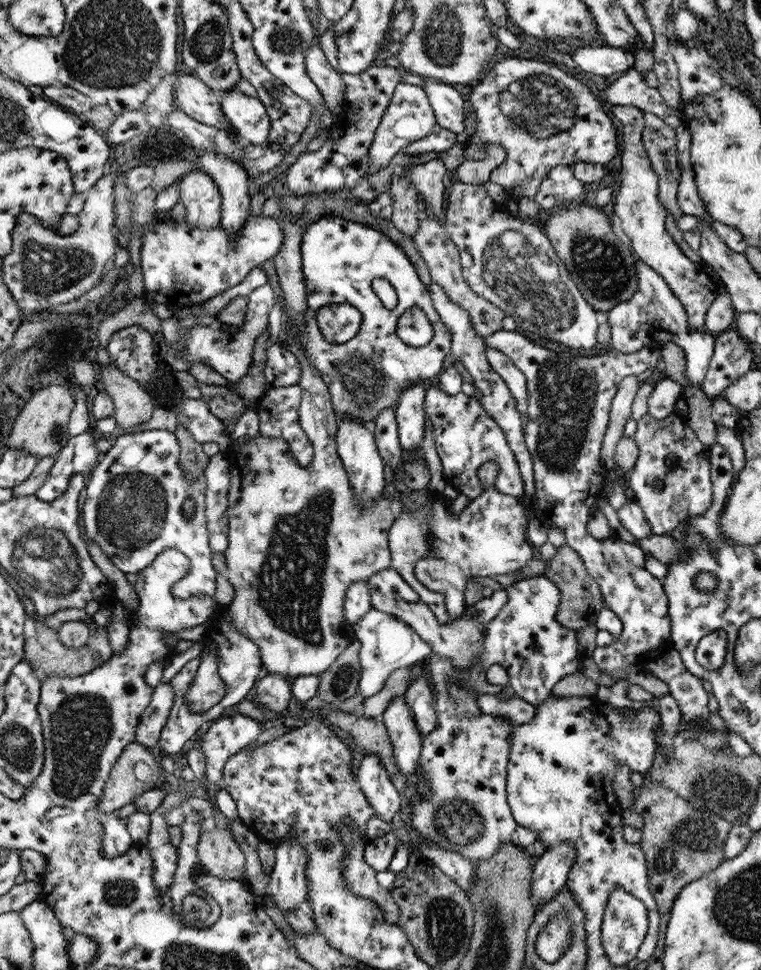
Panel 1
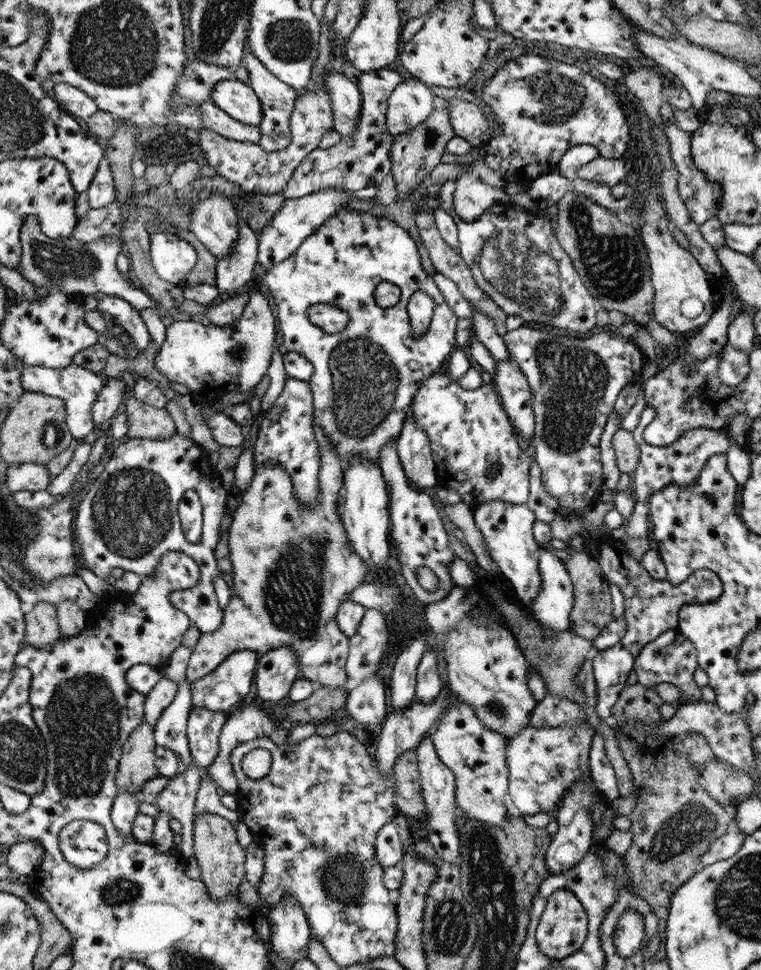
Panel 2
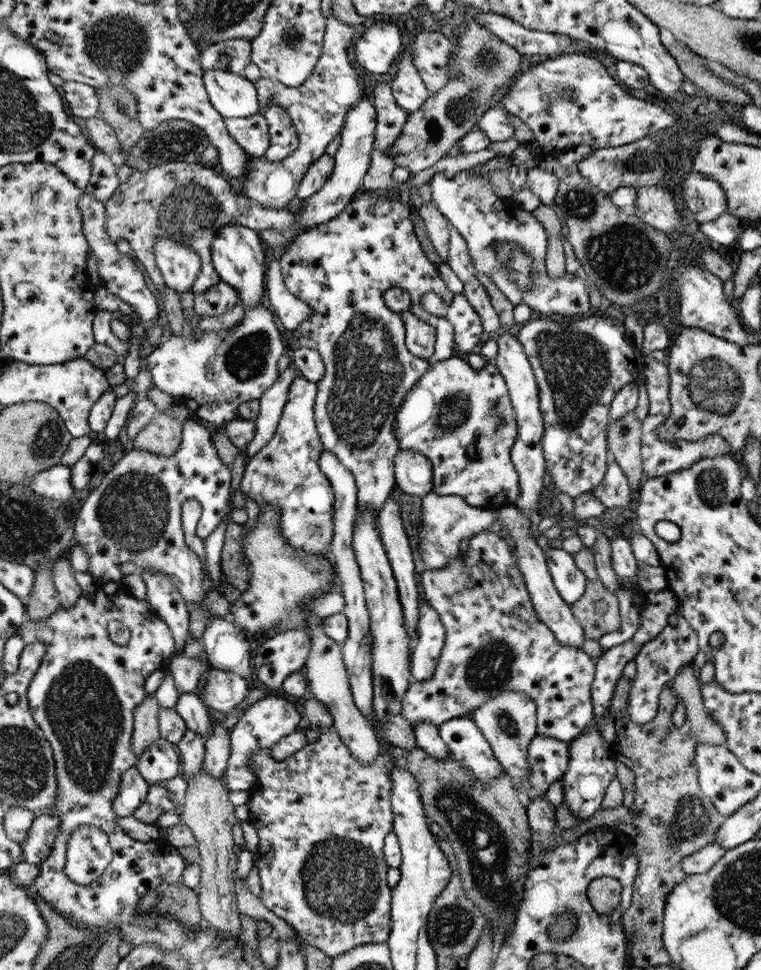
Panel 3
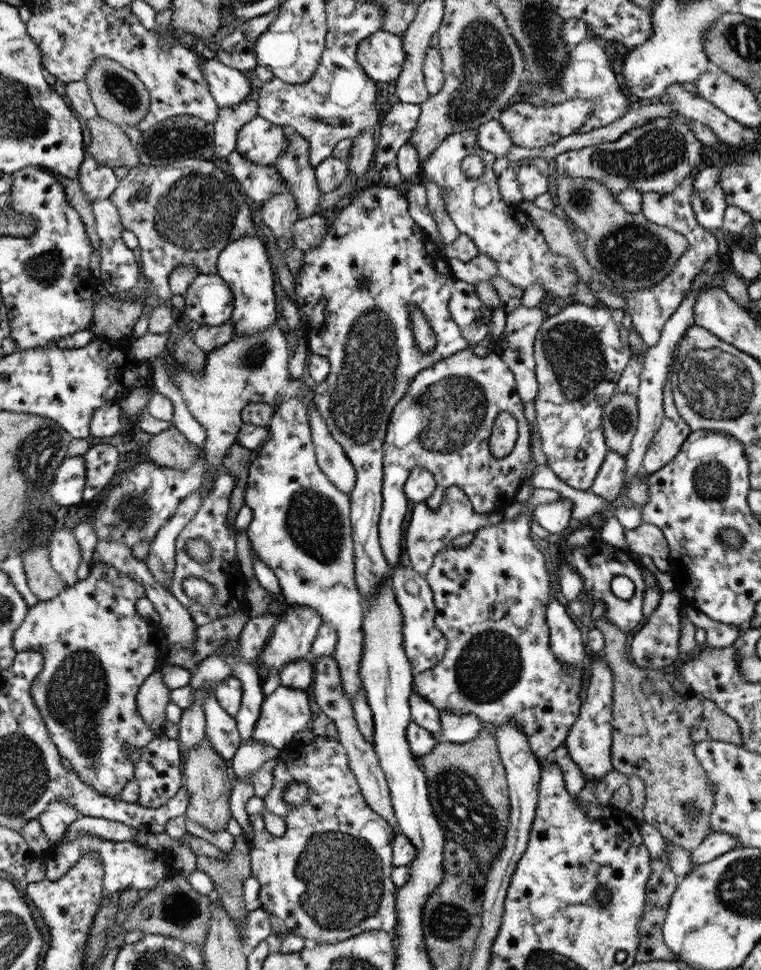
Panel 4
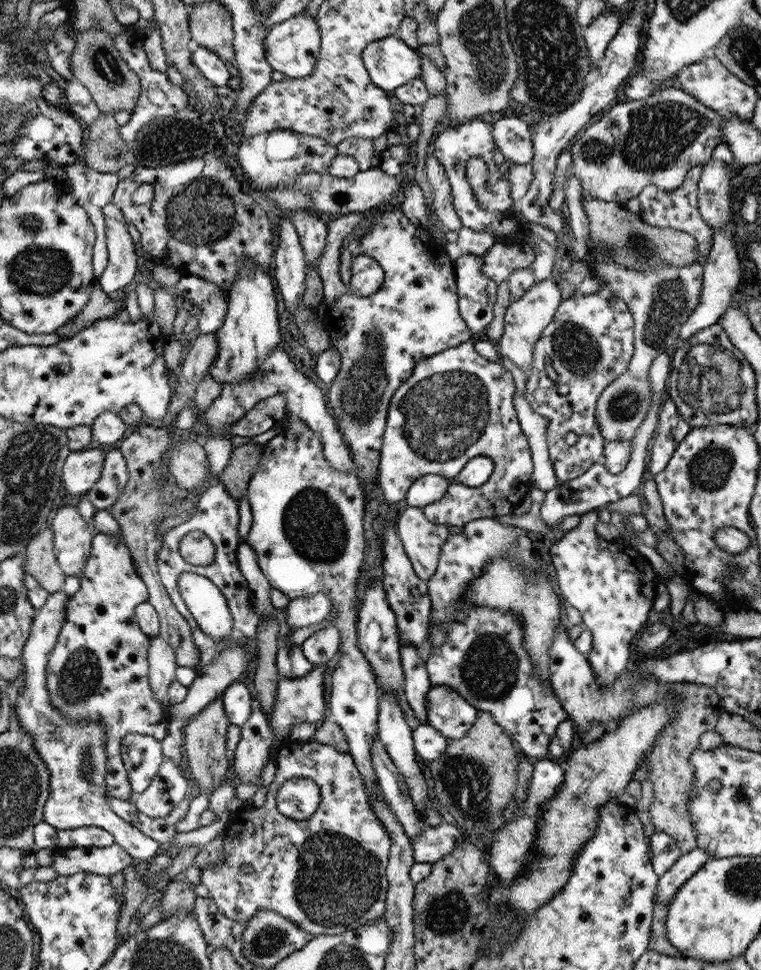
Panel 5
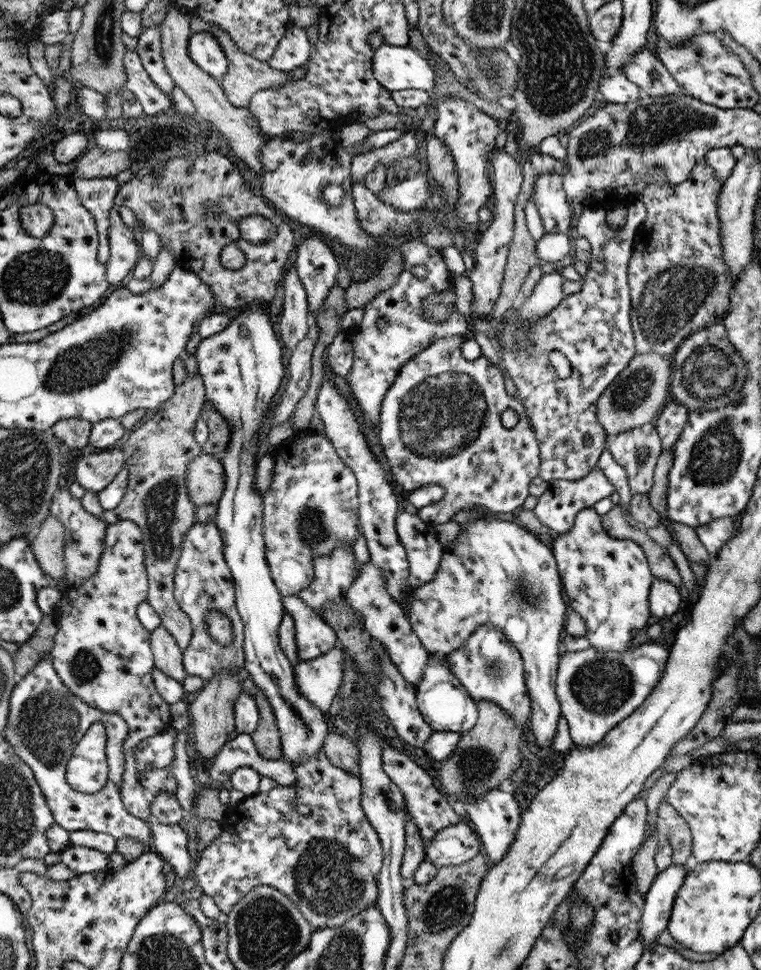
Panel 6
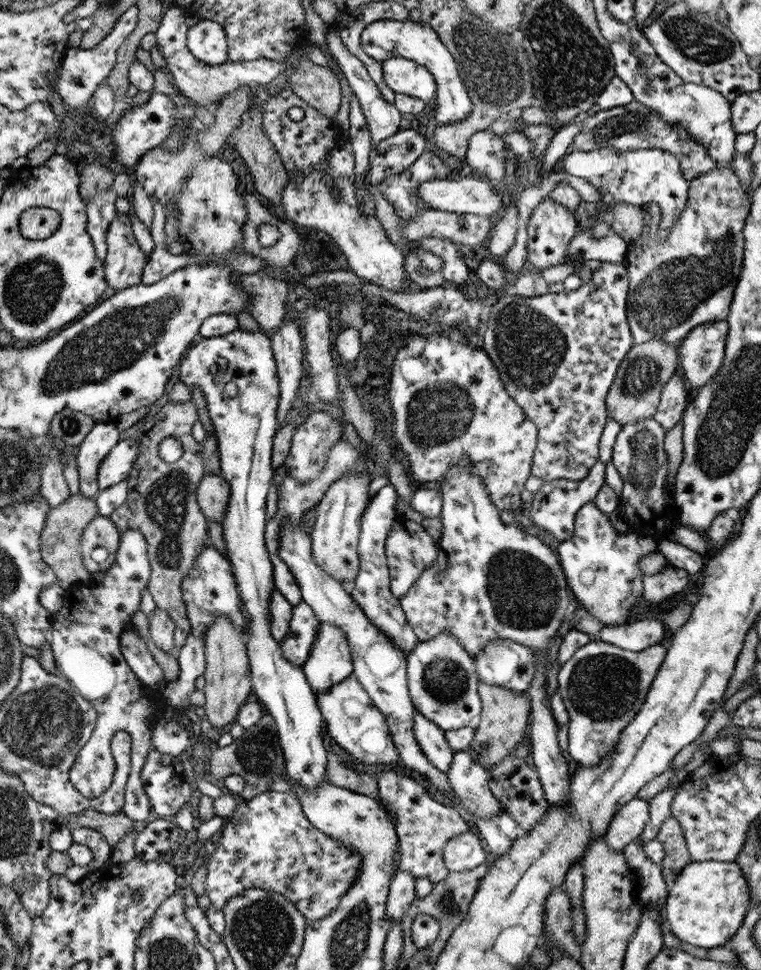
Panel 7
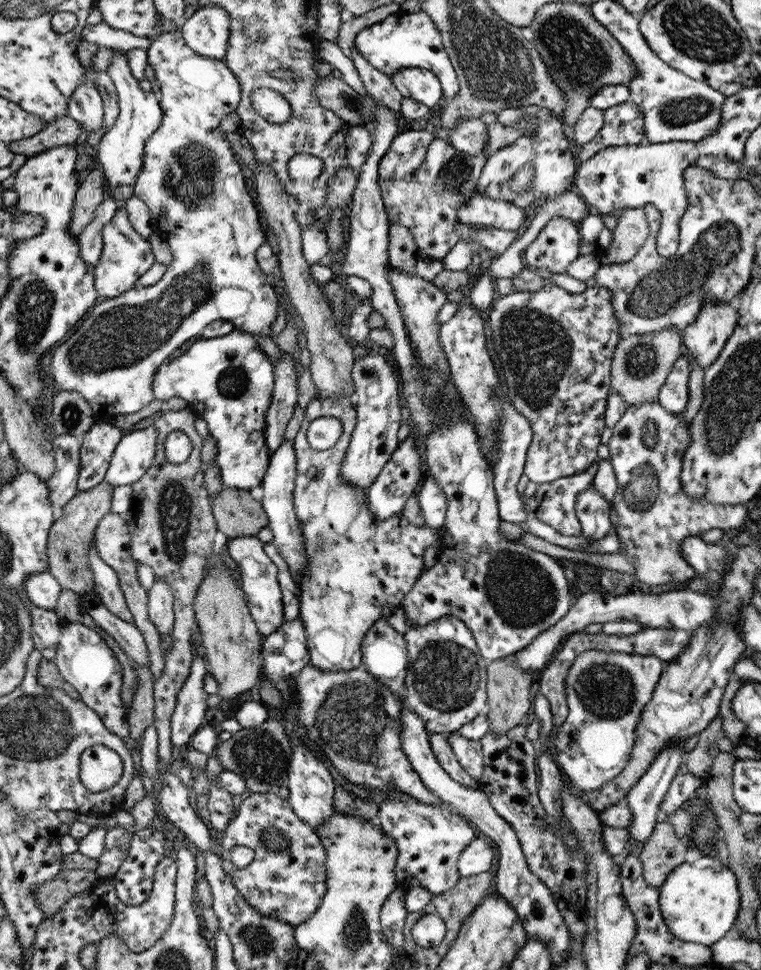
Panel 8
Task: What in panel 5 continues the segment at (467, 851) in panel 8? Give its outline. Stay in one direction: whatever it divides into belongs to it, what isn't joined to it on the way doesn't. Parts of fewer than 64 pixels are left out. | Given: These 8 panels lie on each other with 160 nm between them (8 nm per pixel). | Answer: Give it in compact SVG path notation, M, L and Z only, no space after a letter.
M442 822L436 827L428 826L418 837L410 839L410 844L415 862L433 864L466 841L466 835L459 827Z

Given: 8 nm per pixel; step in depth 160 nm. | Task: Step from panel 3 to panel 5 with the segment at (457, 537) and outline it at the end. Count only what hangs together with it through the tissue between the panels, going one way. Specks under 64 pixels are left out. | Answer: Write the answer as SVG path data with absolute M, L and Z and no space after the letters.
M408 507L396 523L397 533L403 542L408 558L411 560L415 573L427 581L437 571L439 556L442 545L451 536L450 527L452 524L436 524L429 520L422 509L417 507Z

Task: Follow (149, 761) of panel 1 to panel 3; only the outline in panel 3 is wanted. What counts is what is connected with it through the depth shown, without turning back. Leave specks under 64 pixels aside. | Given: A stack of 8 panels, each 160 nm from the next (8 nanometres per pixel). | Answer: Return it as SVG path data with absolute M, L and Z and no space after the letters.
M147 693L145 701L135 713L134 737L131 746L136 756L146 754L162 736L159 732L159 713L162 707L152 693Z

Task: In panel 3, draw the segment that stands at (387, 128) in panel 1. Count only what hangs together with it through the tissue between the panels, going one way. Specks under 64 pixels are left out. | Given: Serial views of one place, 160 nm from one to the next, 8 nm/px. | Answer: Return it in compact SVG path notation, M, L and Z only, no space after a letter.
M410 47L406 48L399 63L396 77L392 80L391 89L398 105L410 116L431 96L431 92L423 83L418 69L413 63Z

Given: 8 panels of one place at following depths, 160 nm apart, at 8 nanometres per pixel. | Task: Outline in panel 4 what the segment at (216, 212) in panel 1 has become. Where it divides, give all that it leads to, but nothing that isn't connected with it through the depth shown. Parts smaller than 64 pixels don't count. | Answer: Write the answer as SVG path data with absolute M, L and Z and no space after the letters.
M259 236L245 237L232 242L220 254L218 274L233 293L231 323L236 334L262 332L276 322L276 298L274 298L274 274L268 262L264 242Z

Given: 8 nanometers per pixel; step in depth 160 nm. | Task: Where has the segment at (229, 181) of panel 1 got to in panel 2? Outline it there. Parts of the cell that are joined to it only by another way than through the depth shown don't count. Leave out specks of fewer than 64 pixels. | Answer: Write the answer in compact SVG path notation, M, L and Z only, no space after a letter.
M239 219L239 241L230 251L230 255L220 257L216 266L216 285L222 298L228 298L233 292L240 291L252 279L257 263L258 237L248 227L247 220Z

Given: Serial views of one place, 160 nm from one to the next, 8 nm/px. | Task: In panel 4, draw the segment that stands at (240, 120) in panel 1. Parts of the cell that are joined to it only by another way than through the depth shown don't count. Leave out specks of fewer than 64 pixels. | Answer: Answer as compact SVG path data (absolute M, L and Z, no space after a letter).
M205 59L204 68L208 86L220 107L229 107L246 100L251 93L247 75L222 64L218 59Z

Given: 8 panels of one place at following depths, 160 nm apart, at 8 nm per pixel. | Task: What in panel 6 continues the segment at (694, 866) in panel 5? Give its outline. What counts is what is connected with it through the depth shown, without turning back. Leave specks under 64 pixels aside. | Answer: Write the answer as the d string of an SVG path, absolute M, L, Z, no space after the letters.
M672 864L659 871L644 896L644 906L639 922L639 939L643 944L655 944L667 924L676 898L687 872L685 864Z

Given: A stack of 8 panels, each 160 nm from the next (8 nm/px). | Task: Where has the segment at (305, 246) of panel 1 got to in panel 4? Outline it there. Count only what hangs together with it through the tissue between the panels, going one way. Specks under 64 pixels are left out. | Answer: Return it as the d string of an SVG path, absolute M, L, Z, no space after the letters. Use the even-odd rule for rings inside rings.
M388 186L370 187L369 189L358 193L350 202L341 204L336 213L334 219L329 222L326 227L326 235L322 237L322 243L316 247L316 249L310 250L304 253L302 258L302 269L300 269L300 275L295 278L295 294L296 303L300 308L302 316L306 319L305 337L307 338L307 345L309 346L309 352L325 357L330 362L330 375L318 384L313 384L314 395L313 401L316 408L324 418L325 425L328 430L331 431L331 435L339 442L346 453L346 456L352 461L356 473L356 482L354 488L349 492L351 498L351 525L354 531L354 543L355 543L355 581L358 583L360 594L364 596L370 596L379 588L379 584L383 581L383 578L387 578L391 573L389 568L389 562L383 551L383 545L379 539L379 520L382 516L383 509L383 481L384 481L384 454L386 451L383 449L384 440L387 434L387 426L391 421L391 414L393 408L398 404L401 398L406 394L408 385L416 378L416 374L419 374L422 370L432 367L436 362L449 358L452 354L460 352L460 350L470 348L469 342L462 336L459 326L452 318L450 312L448 312L448 303L450 303L451 294L453 293L453 286L456 278L448 266L447 259L442 255L441 251L434 250L435 245L429 239L426 232L414 222L414 219L409 215L409 204L404 194L398 190ZM408 305L416 305L420 308L420 311L425 315L427 323L430 328L435 332L437 338L437 345L434 346L434 350L429 353L423 353L421 348L415 341L413 335L413 324L409 317Z

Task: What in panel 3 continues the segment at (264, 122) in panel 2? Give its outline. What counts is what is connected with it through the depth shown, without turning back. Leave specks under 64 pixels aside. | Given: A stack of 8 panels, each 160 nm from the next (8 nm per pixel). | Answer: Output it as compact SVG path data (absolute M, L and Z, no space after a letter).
M273 100L261 111L267 120L270 146L265 150L267 160L282 162L289 154L295 152L299 145L297 130L290 115Z

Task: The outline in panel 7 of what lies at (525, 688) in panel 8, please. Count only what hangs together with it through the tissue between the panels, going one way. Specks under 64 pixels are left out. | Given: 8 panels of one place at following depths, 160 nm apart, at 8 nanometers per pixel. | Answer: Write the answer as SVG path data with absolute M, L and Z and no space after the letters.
M479 681L479 695L481 712L475 723L474 739L468 748L468 754L472 754L472 758L489 773L492 766L510 756L523 740L522 737L528 728L530 701L526 693L505 689L500 685L489 685L484 681Z

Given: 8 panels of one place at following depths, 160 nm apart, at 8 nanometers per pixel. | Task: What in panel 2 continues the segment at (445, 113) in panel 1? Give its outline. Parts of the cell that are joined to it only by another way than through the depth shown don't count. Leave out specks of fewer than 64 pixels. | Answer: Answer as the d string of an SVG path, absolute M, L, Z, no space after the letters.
M450 99L448 109L451 110L449 121L453 126L453 131L458 137L468 140L473 147L478 147L494 137L494 129L490 128L480 104Z

